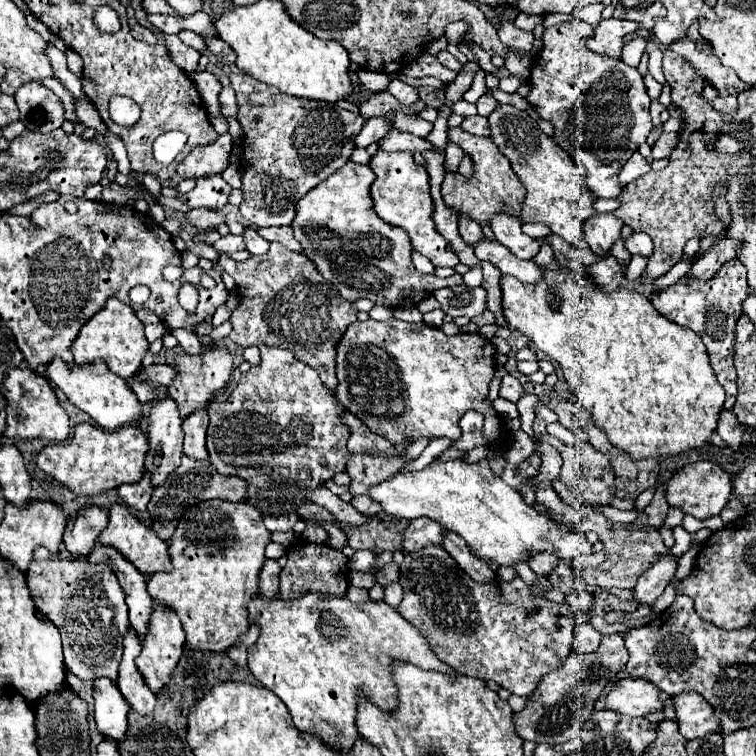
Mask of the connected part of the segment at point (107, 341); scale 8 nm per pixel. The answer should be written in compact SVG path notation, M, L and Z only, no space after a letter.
M110 299L106 303L106 307L100 309L80 329L80 335L76 337L76 341L72 345L72 353L74 353L74 361L78 365L86 365L86 363L94 363L96 359L102 359L112 373L120 375L122 379L130 379L134 373L140 371L142 359L148 351L148 345L150 343L144 337L144 325L136 317L134 309L118 299Z

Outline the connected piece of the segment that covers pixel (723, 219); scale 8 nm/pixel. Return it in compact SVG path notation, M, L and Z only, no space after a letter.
M670 49L664 51L664 77L672 85L672 103L676 103L684 113L680 143L672 151L668 167L662 171L650 171L624 185L618 197L620 209L614 213L624 225L632 227L634 231L648 233L654 241L654 251L648 257L646 271L640 277L642 283L652 283L654 279L666 275L678 261L682 261L688 239L720 235L730 227L730 207L724 201L726 181L738 173L742 165L748 165L754 159L748 149L736 155L714 151L714 143L726 125L722 113L710 107L710 103L702 97L704 81L694 75L694 69L690 69L690 65L686 65L678 53Z

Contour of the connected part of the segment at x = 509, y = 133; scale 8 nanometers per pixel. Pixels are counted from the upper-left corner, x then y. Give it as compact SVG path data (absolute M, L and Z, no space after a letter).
M500 105L490 117L492 141L502 151L504 157L512 163L514 173L526 187L526 199L522 205L522 223L536 221L544 223L552 229L552 233L566 239L570 245L578 249L588 249L584 239L584 223L596 215L594 211L594 193L586 187L586 169L574 165L570 155L554 141L544 135L536 121L530 121L528 115L512 105Z

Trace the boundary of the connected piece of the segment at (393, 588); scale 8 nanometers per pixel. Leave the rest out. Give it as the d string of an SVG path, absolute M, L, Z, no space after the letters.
M392 583L392 585L388 585L388 587L386 587L386 595L384 595L384 601L386 601L390 607L394 607L394 609L396 609L396 607L400 605L402 597L404 597L404 591L402 591L400 583Z

